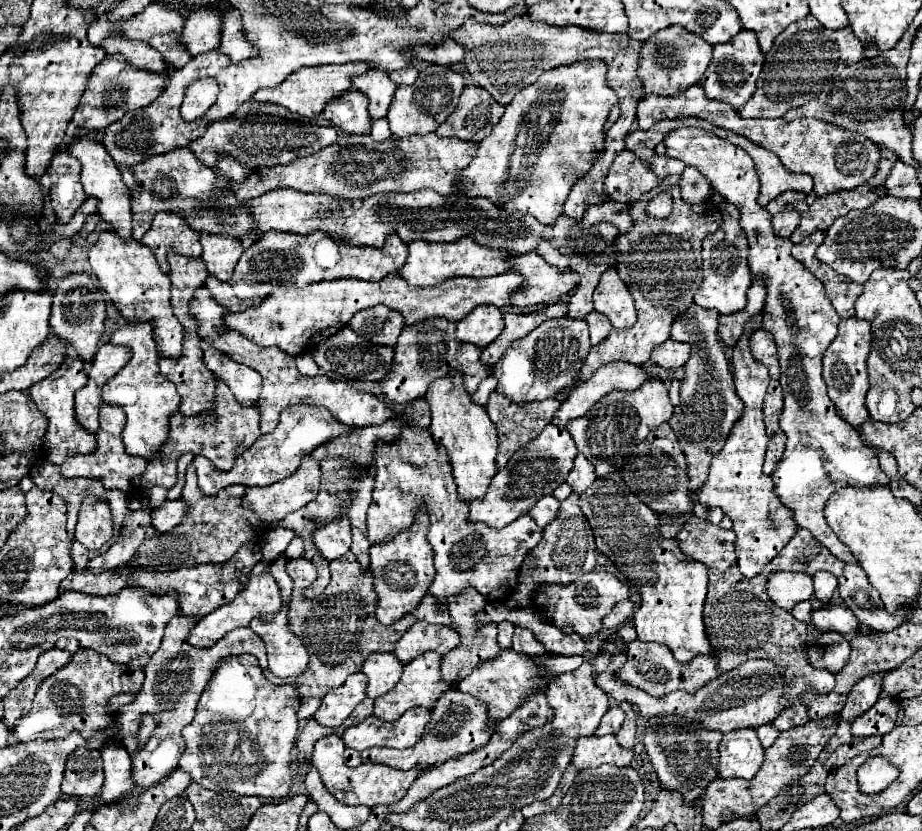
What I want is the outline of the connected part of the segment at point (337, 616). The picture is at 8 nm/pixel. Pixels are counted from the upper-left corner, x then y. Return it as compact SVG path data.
M352 551L342 555L340 559L334 559L330 563L330 585L326 591L316 599L304 599L302 592L309 587L317 577L315 566L307 559L288 559L288 575L294 581L294 589L288 601L288 623L292 625L292 633L300 635L304 647L308 647L308 673L288 679L290 683L296 681L300 687L300 697L318 697L322 699L330 689L340 687L348 675L362 669L364 659L372 653L384 653L392 651L396 641L416 623L418 619L424 619L426 623L438 623L446 627L454 627L446 603L438 605L438 599L432 595L426 595L418 609L412 615L406 615L404 619L396 621L394 625L386 627L380 625L376 619L376 591L372 587L372 581L368 579L368 571L360 571L360 565Z

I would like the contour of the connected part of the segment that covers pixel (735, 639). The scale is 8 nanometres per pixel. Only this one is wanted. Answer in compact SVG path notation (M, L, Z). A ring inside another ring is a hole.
M730 567L728 571L720 573L710 569L708 573L708 597L704 605L704 623L706 633L716 649L718 655L718 671L730 671L738 665L742 665L748 659L774 659L778 669L784 673L784 685L786 695L790 701L794 701L792 707L782 711L774 719L774 727L778 731L788 731L792 727L808 723L808 709L804 707L800 695L806 691L812 691L816 687L816 693L828 693L834 687L834 675L826 670L818 670L806 661L806 639L808 639L808 627L792 617L792 613L782 611L764 593L764 575L756 575L752 579L744 577L738 567Z

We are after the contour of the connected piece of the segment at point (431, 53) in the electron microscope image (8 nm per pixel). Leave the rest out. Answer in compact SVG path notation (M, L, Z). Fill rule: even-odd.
M444 39L440 47L416 47L416 59L444 67L456 67L456 63L464 61L464 47L452 39Z

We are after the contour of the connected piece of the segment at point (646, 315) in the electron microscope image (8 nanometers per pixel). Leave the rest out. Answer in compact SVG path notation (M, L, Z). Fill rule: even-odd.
M660 185L656 187L650 195L656 195L660 191L668 191L674 197L674 211L668 219L656 219L656 217L648 217L646 215L646 203L648 201L636 201L634 205L630 205L628 213L632 217L632 231L624 233L622 237L618 237L616 241L616 269L620 273L620 279L626 283L626 287L632 291L634 299L636 299L636 307L640 307L638 311L638 321L630 331L612 331L608 339L604 339L600 345L592 347L584 365L578 371L578 377L582 381L588 381L592 377L592 373L602 367L604 363L612 363L612 361L626 361L626 363L634 363L634 365L644 365L650 359L650 353L656 345L664 343L670 337L670 325L672 321L688 309L688 305L692 303L692 295L698 291L700 283L702 283L702 257L700 257L700 249L702 249L702 239L708 233L714 233L720 229L722 223L722 215L718 211L718 207L714 203L700 203L700 205L688 205L682 200L680 189L678 187L666 187Z

